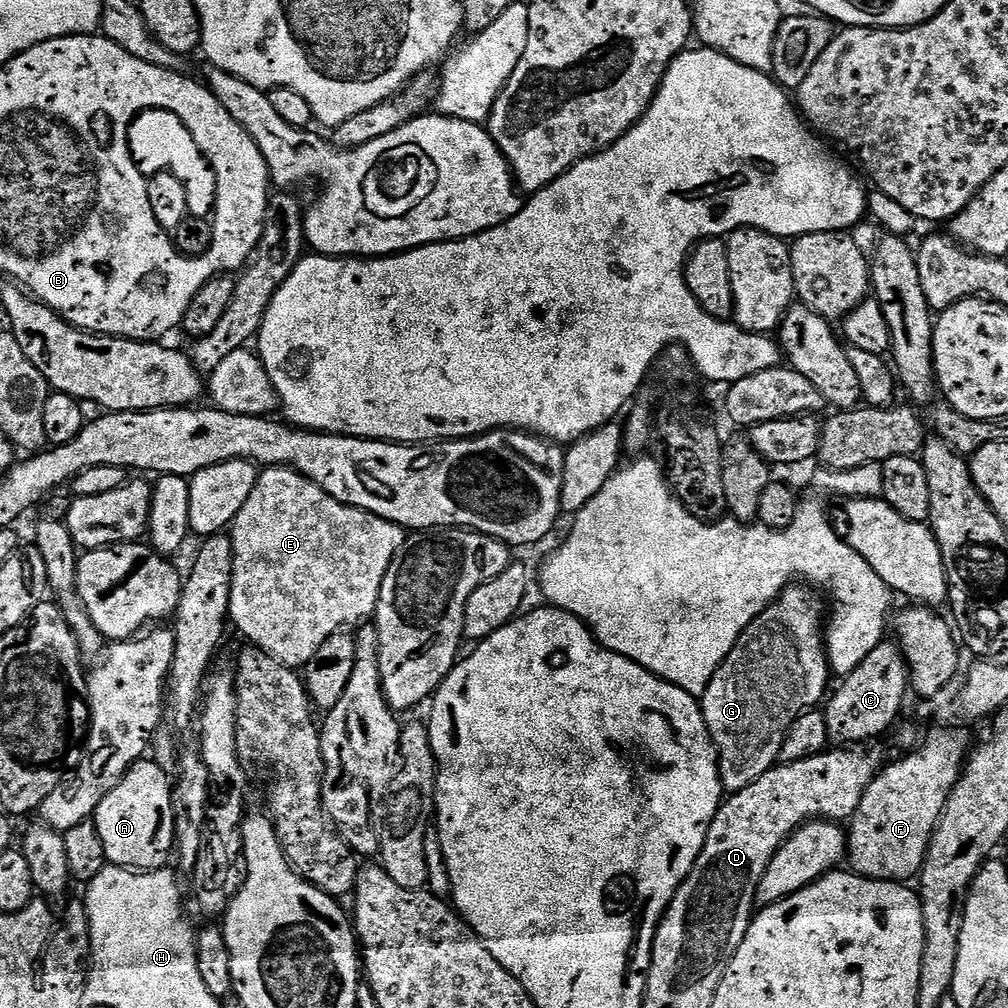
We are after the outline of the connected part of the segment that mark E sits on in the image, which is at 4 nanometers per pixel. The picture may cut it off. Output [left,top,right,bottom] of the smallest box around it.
[228,466,406,670]

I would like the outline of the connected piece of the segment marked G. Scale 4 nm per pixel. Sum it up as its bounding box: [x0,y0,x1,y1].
[702,582,830,793]

